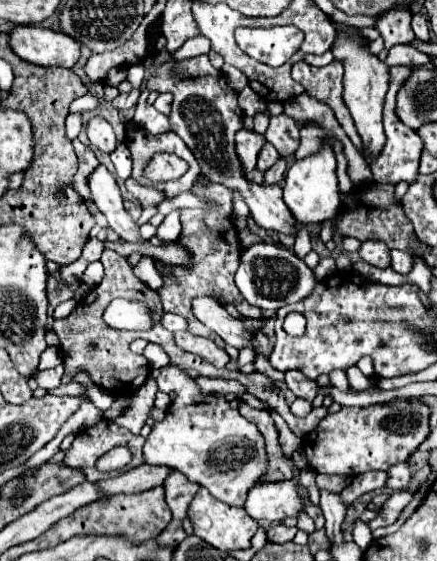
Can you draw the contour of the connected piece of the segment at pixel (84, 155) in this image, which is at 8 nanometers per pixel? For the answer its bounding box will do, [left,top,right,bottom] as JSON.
[70,139,100,199]

